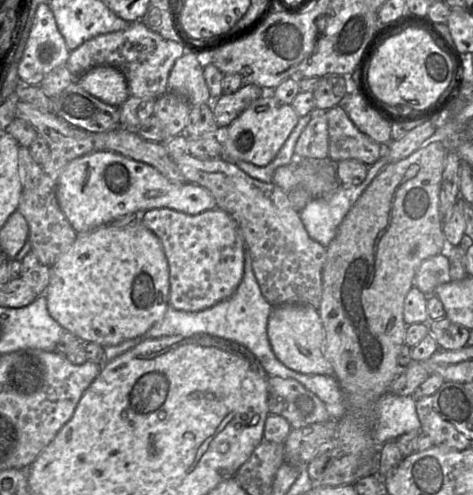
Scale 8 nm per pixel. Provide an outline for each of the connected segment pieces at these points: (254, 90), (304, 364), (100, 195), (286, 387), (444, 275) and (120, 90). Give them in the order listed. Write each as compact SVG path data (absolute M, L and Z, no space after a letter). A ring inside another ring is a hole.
M244 83L233 94L222 94L211 103L211 110L219 129L226 129L246 108L262 95L262 88Z
M305 305L272 307L267 336L273 353L286 367L303 374L333 376L333 367L324 355L324 329L317 309Z
M96 151L77 157L62 170L56 185L58 205L77 234L85 234L138 211L169 208L198 215L216 208L212 194L192 183L172 183L154 167L115 152Z
M268 377L267 392L269 414L282 416L292 429L330 419L323 401L294 379Z
M443 254L430 257L418 268L413 285L426 296L434 295L436 288L451 281L450 262Z
M111 66L91 68L75 81L83 90L110 106L119 107L130 97L124 75Z

